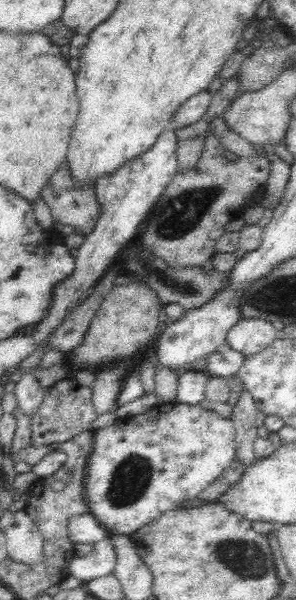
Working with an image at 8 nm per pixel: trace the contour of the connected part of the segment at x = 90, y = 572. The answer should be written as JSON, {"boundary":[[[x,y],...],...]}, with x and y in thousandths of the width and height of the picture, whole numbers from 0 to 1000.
{"boundary":[[[348,898],[284,928],[257,927],[230,943],[230,955],[280,973],[334,962],[361,962],[378,957],[392,928],[372,902]]]}

